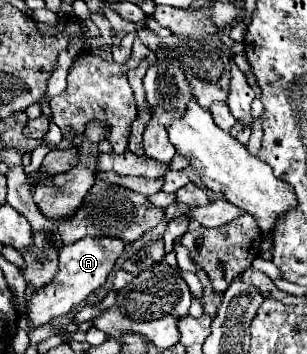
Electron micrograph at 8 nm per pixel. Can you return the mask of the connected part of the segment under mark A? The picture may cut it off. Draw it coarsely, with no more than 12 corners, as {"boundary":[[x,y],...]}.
{"boundary":[[123,240],[63,246],[31,300],[29,324],[69,314],[105,284]]}

